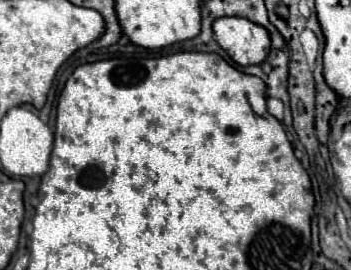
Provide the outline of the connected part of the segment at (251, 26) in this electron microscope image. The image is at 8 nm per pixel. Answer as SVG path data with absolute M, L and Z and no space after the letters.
M217 18L213 32L219 46L241 66L261 64L269 54L269 32L247 18Z

